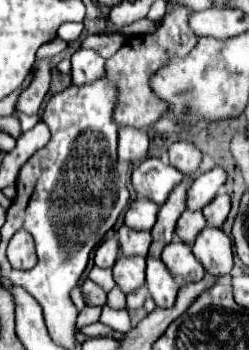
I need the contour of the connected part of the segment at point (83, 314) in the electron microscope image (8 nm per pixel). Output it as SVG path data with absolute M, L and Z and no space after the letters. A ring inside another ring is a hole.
M86 305L80 313L78 313L78 321L76 321L76 329L80 331L82 327L86 327L86 325L92 325L92 323L96 323L98 319L100 319L100 311L102 311L102 307L94 307L94 305Z

